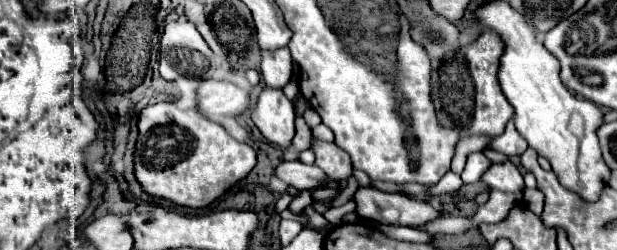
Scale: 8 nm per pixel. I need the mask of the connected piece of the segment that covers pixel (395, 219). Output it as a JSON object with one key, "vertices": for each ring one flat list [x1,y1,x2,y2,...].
{"vertices":[[360,187,354,195,354,201,362,219,384,225,420,227,440,217,440,211,428,201,404,193,384,193,374,187]]}

